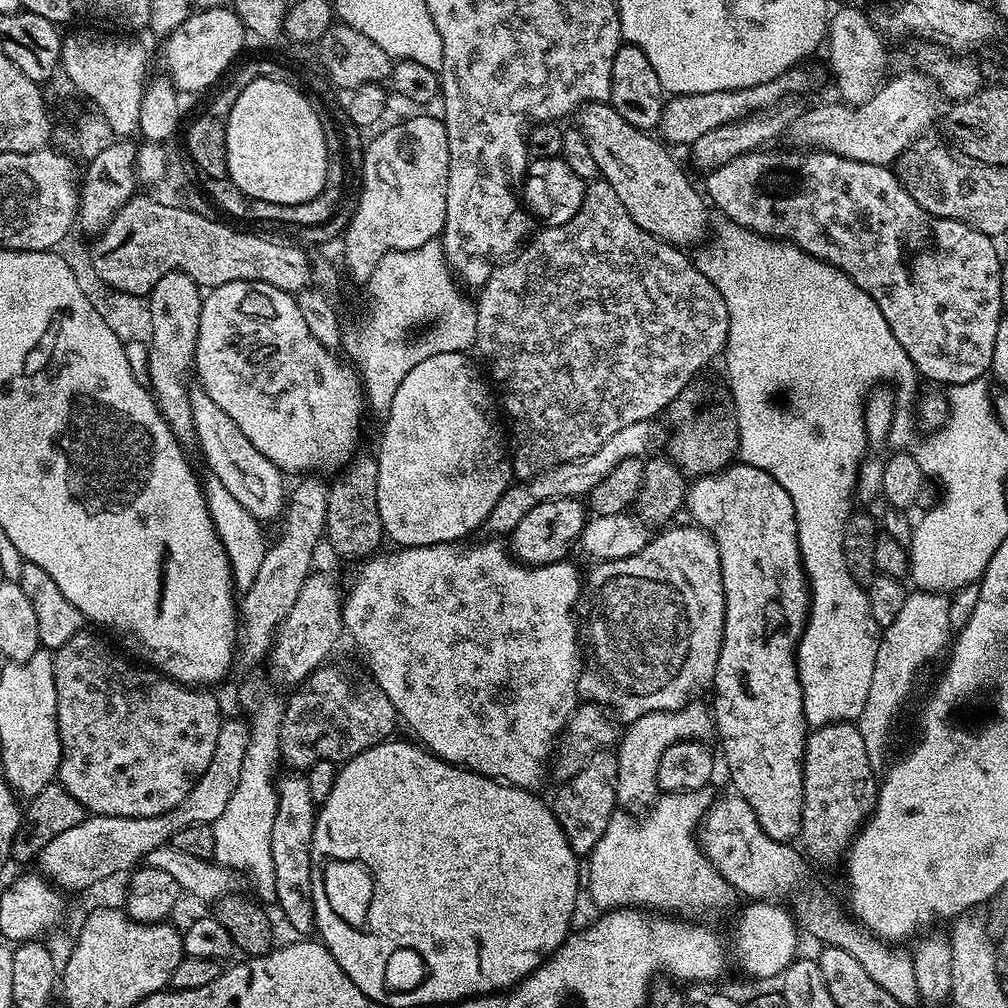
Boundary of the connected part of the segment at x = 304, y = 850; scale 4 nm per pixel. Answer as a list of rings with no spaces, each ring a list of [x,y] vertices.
[[[288,774],[275,781],[276,813],[274,826],[270,829],[270,855],[274,862],[274,882],[276,883],[275,903],[280,904],[284,920],[296,934],[316,932],[316,915],[312,897],[312,838],[318,804],[310,796],[306,779],[300,774]]]

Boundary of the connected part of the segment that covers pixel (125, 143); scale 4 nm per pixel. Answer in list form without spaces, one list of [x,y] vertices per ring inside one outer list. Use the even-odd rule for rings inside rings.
[[[116,138],[113,144],[108,144],[88,164],[88,169],[82,172],[79,181],[79,204],[77,206],[75,223],[78,228],[91,234],[103,232],[104,227],[114,218],[116,211],[130,197],[137,195],[138,179],[136,173],[137,145],[128,138]]]

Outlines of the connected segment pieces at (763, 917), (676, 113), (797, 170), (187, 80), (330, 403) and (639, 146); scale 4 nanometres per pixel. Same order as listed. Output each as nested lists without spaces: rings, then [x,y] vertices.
[[[748,902],[741,910],[740,917],[736,920],[736,933],[732,936],[732,948],[736,951],[736,956],[740,959],[740,968],[748,976],[757,976],[760,980],[768,980],[771,976],[779,977],[797,959],[796,934],[798,935],[798,925],[793,913],[788,912],[776,902]]]
[[[800,66],[789,68],[778,78],[749,88],[739,88],[729,92],[690,94],[689,96],[673,95],[664,106],[663,139],[672,146],[677,146],[676,144],[690,146],[695,140],[702,138],[702,134],[707,134],[710,130],[718,130],[718,126],[726,126],[735,120],[745,120],[747,116],[755,116],[758,112],[777,107],[783,96],[788,96],[791,92],[800,92],[807,86],[808,76],[802,69],[803,67]]]
[[[776,147],[747,152],[707,173],[706,196],[714,208],[714,203],[716,203],[717,210],[721,212],[719,215],[725,220],[734,221],[746,230],[757,232],[759,236],[770,236],[778,240],[786,240],[789,244],[796,244],[806,254],[825,260],[827,264],[833,264],[835,268],[847,274],[858,287],[866,290],[866,294],[870,294],[870,298],[874,298],[874,302],[878,302],[878,310],[882,310],[882,318],[886,318],[894,338],[898,338],[902,350],[906,350],[910,362],[923,379],[925,376],[936,384],[944,384],[943,386],[965,384],[981,379],[992,367],[994,334],[998,334],[998,322],[1002,315],[1002,278],[1000,277],[1002,257],[996,253],[996,248],[992,245],[995,244],[993,237],[974,230],[969,224],[963,224],[957,220],[942,220],[923,212],[918,202],[914,202],[914,198],[906,194],[902,182],[891,167],[870,162],[854,162],[850,158],[842,158],[833,152],[819,150],[787,152],[784,148]]]
[[[228,6],[199,9],[176,27],[164,44],[167,75],[179,91],[198,92],[210,87],[235,60],[248,32],[237,13]]]
[[[257,280],[226,282],[222,286],[211,289],[204,296],[202,314],[198,322],[195,379],[200,379],[197,380],[199,387],[204,388],[206,394],[210,394],[210,398],[214,398],[214,403],[222,406],[222,410],[226,410],[226,414],[230,414],[230,418],[234,418],[234,422],[238,422],[242,434],[246,434],[246,438],[250,438],[250,442],[254,442],[254,446],[258,446],[258,450],[262,450],[262,454],[266,454],[266,458],[270,458],[270,462],[274,462],[274,466],[278,466],[280,471],[285,474],[291,474],[291,472],[312,474],[320,470],[316,468],[340,470],[352,460],[357,451],[356,443],[360,440],[360,415],[366,412],[366,397],[357,369],[351,363],[343,364],[336,355],[337,353],[333,349],[322,346],[322,342],[318,342],[318,338],[314,338],[314,334],[310,334],[306,321],[302,319],[302,310],[298,310],[296,305],[295,295],[278,290],[278,286],[270,286],[266,282]]]
[[[607,102],[585,104],[579,109],[579,116],[579,130],[588,140],[600,176],[618,194],[626,214],[634,218],[639,228],[681,250],[687,249],[687,244],[699,245],[709,235],[709,205],[701,189],[699,192],[688,181],[687,174],[672,157],[673,149],[663,139],[655,140],[651,131],[630,126]]]

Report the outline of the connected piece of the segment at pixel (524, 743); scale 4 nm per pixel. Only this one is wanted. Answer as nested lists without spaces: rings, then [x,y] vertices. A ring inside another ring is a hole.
[[[487,538],[481,544],[476,544],[473,548],[460,548],[459,543],[453,542],[450,544],[431,544],[430,546],[418,546],[417,548],[401,548],[397,547],[396,552],[385,552],[381,551],[379,554],[371,555],[363,561],[359,566],[360,569],[356,572],[356,577],[352,580],[352,589],[347,589],[346,595],[343,597],[344,602],[344,632],[350,639],[356,643],[356,648],[360,651],[360,656],[364,659],[364,664],[368,667],[368,672],[371,679],[374,681],[376,687],[382,690],[382,694],[386,694],[386,698],[390,698],[390,702],[394,702],[394,710],[396,711],[397,717],[401,721],[404,720],[412,727],[412,732],[417,741],[423,747],[427,748],[429,752],[434,756],[440,757],[441,760],[445,760],[448,764],[455,764],[457,766],[463,766],[468,769],[469,772],[477,772],[483,776],[493,777],[503,783],[513,784],[515,788],[527,788],[529,790],[539,789],[539,784],[543,782],[544,776],[546,780],[546,773],[550,768],[549,757],[553,755],[554,745],[560,735],[563,732],[568,720],[571,719],[573,712],[578,707],[578,693],[576,691],[576,680],[580,676],[580,670],[582,667],[582,644],[578,639],[578,616],[572,611],[577,611],[578,605],[582,600],[582,572],[572,565],[571,559],[559,560],[553,564],[547,564],[546,566],[538,566],[537,568],[529,568],[527,564],[521,564],[515,556],[512,555],[511,551],[507,547],[504,548],[499,539]]]

